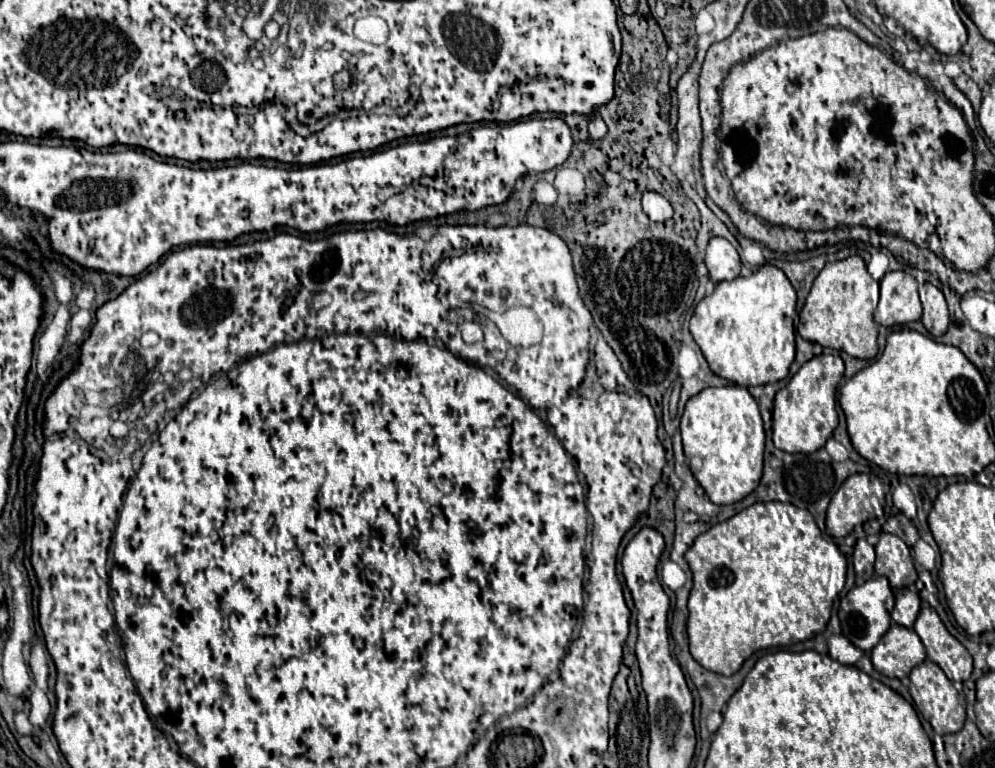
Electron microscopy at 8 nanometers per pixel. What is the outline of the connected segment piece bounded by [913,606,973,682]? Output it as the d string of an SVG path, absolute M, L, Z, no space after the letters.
M925 606L919 612L919 616L913 624L913 630L921 638L925 650L927 650L927 658L933 660L935 664L939 664L949 680L953 680L953 682L969 680L971 670L973 670L971 654L957 638L953 638L947 632L939 614L931 606Z

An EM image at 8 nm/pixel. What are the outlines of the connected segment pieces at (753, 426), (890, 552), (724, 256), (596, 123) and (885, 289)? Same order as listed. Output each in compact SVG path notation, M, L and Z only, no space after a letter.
M727 384L721 388L705 388L689 398L681 416L681 438L689 468L713 504L735 504L757 488L763 474L765 432L759 406L747 388Z
M879 532L875 552L877 552L875 572L879 576L887 576L891 588L905 588L915 584L917 572L913 566L913 558L907 544L899 536Z
M715 236L707 244L705 266L709 268L709 276L713 282L723 282L723 280L733 280L739 276L741 260L737 250L729 244L729 240Z
M594 118L589 122L588 132L591 138L603 138L607 134L607 126L602 119Z
M903 270L887 272L879 284L879 306L875 310L875 322L889 328L921 318L917 280L911 274Z

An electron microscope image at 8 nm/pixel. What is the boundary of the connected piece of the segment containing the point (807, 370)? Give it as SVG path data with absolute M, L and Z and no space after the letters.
M821 354L805 362L785 388L775 394L773 406L773 442L785 452L815 452L823 448L837 428L835 388L843 376L839 354Z

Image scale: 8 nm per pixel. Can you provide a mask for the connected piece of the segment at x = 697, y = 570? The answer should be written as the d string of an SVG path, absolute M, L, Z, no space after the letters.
M757 502L745 510L741 510L739 514L735 514L733 518L729 518L727 522L719 522L715 526L711 526L707 532L699 534L697 540L693 542L693 546L685 552L685 560L689 564L689 570L693 574L693 588L689 594L689 618L687 618L687 636L689 636L689 652L691 656L707 670L723 674L723 676L731 676L735 674L741 664L745 662L745 658L749 658L749 654L755 648L769 648L769 646L789 646L793 642L801 642L811 638L813 634L821 632L829 620L831 614L831 606L833 600L837 598L837 594L843 590L845 584L845 568L847 568L847 560L845 556L839 552L839 548L831 542L825 540L821 536L821 530L817 528L813 516L809 510L797 508L793 504L783 504L783 502Z

